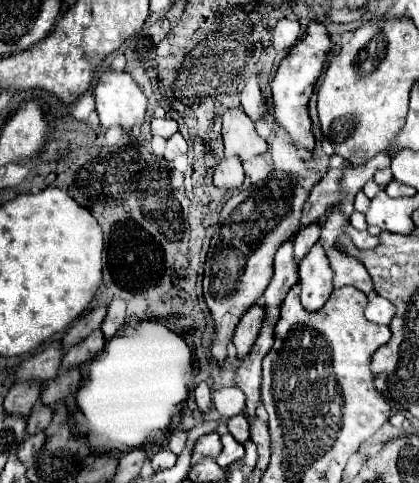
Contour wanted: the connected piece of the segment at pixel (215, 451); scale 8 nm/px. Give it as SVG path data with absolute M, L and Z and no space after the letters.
M211 432L211 434L205 434L201 436L195 446L193 446L193 456L191 456L191 466L197 464L203 456L211 456L211 458L217 458L221 452L221 444L219 444L219 434L217 432Z

